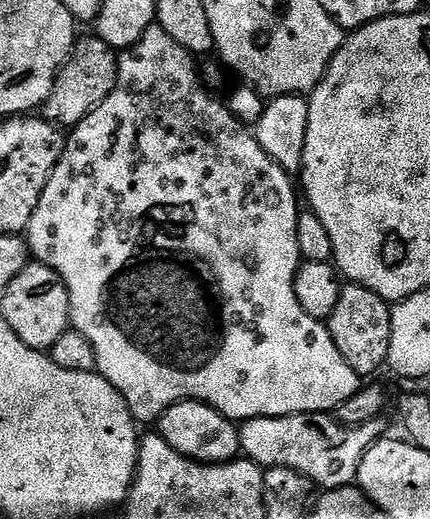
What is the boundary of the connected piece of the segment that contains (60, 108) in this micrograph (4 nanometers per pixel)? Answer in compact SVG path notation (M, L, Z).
M90 33L77 40L69 59L62 64L50 96L44 104L45 118L66 129L73 129L88 113L92 113L112 93L118 80L118 55L97 34Z

